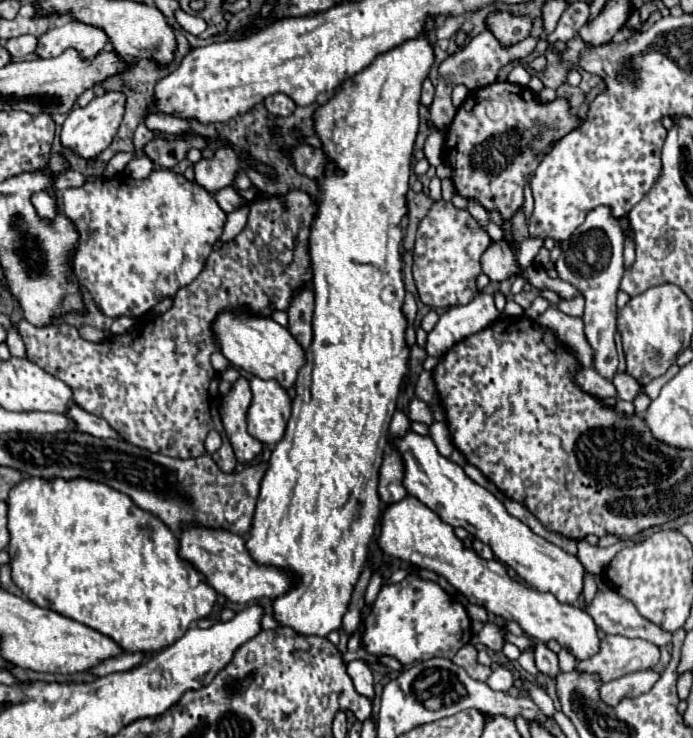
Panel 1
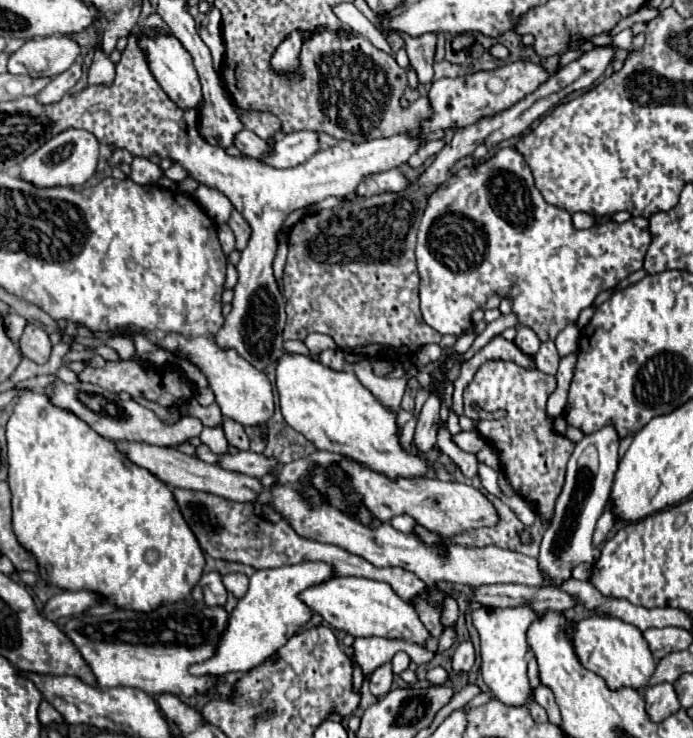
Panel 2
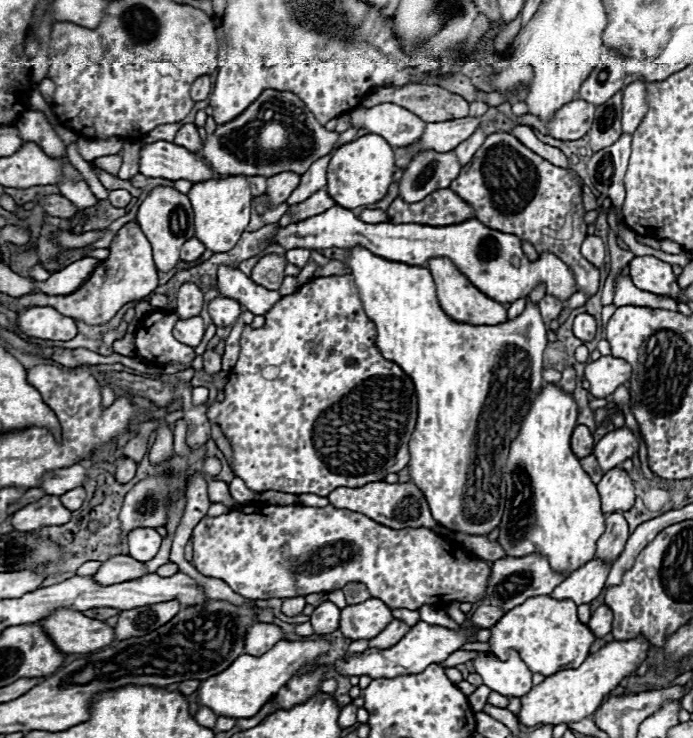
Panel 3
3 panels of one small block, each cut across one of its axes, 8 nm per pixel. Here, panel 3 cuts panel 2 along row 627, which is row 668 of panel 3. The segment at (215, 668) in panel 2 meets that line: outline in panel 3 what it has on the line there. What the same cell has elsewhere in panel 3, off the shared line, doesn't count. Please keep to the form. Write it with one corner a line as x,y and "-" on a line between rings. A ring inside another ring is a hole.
318,636
316,640
280,640
272,646
272,650
262,656
242,654
238,656
238,660
234,660
234,664
230,664
230,668
200,684
198,702
194,702
194,710
198,710
200,706
208,706
218,716
250,718
278,692
278,688
282,688
282,684
286,684
286,680
290,680
300,668
314,664
318,656
328,654
330,648
330,636

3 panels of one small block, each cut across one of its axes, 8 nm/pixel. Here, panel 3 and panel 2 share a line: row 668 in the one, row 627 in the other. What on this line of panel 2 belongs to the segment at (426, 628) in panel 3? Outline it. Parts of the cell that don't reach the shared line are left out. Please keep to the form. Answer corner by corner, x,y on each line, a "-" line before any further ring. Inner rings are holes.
328,578
314,584
298,594
298,598
316,614
320,614
328,624
344,630
352,636
382,636
382,638
402,638
412,644
422,644
428,638
428,630
422,626
414,606
404,602
386,586
386,582
366,580
366,578

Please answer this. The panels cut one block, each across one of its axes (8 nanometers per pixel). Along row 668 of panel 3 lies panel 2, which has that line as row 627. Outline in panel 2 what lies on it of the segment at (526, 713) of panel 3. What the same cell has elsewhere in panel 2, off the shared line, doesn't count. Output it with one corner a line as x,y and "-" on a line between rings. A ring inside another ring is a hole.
586,616
582,620
572,622
572,632
568,634
574,646
574,652
580,664
586,670
602,674
608,686
616,690
618,686
630,686
636,690
646,688
650,674
654,674
656,660
650,654
646,642
642,642
642,632
636,626
622,622
620,618
606,618
606,616

